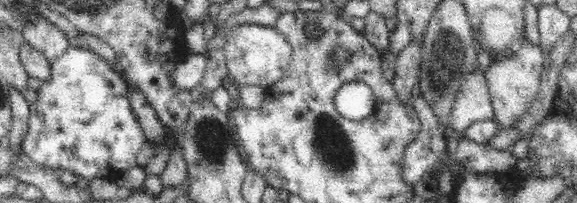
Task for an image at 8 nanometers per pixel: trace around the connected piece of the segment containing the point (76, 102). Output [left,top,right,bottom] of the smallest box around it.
[16,45,144,182]

